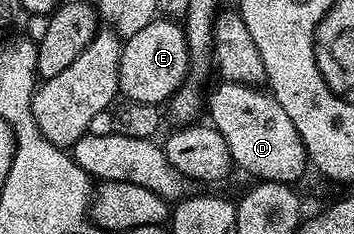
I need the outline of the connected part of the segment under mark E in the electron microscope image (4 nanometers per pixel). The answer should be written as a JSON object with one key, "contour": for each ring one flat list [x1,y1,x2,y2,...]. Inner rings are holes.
{"contour":[[164,16,157,17,146,28,134,32,134,36,123,39,118,64,120,94,130,102,155,106,167,103,185,85,188,64,190,57,183,25]]}

